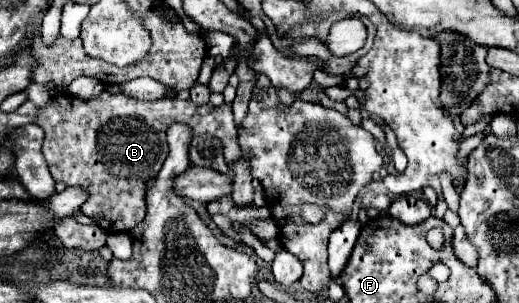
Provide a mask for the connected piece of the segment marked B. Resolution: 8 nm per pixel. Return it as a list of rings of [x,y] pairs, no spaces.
[[[103,92],[101,98],[81,102],[81,98],[73,98],[69,94],[59,94],[55,100],[49,102],[47,108],[39,110],[37,124],[45,130],[45,142],[43,142],[43,156],[47,160],[47,166],[51,170],[51,176],[55,182],[63,182],[67,186],[79,186],[89,190],[89,200],[83,206],[83,214],[93,218],[105,232],[129,232],[133,226],[143,222],[145,218],[145,182],[151,176],[157,176],[165,158],[167,158],[167,140],[165,132],[171,124],[183,122],[193,128],[195,134],[211,134],[217,136],[225,150],[223,154],[229,158],[229,168],[233,162],[241,158],[241,148],[237,144],[237,126],[233,120],[231,104],[223,102],[221,106],[213,104],[195,104],[191,100],[175,100],[175,98],[163,98],[155,102],[137,100],[125,94],[111,94]]]

